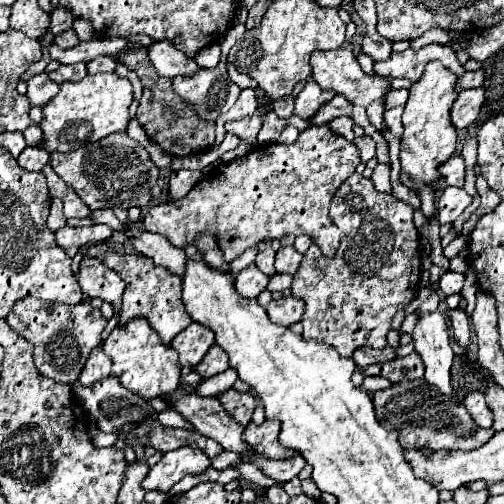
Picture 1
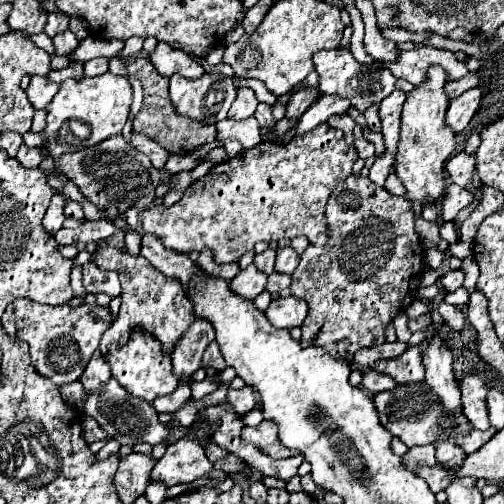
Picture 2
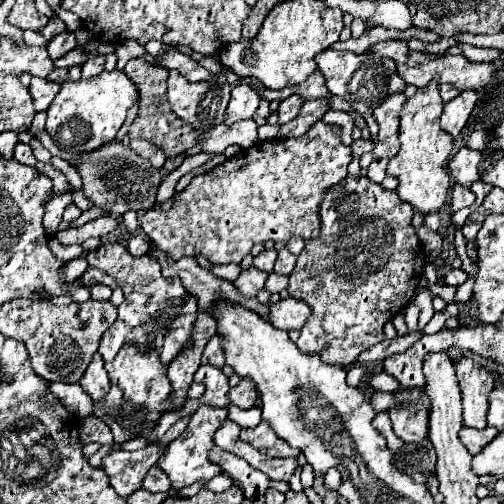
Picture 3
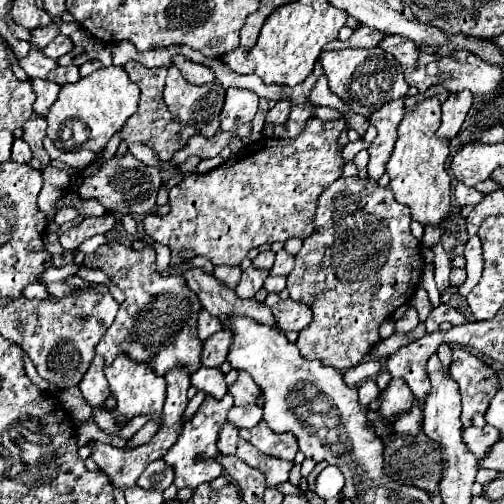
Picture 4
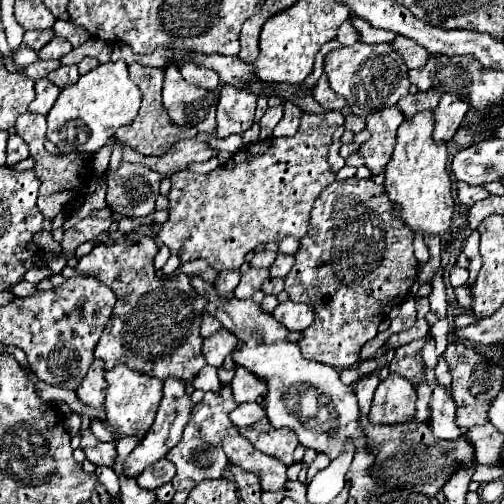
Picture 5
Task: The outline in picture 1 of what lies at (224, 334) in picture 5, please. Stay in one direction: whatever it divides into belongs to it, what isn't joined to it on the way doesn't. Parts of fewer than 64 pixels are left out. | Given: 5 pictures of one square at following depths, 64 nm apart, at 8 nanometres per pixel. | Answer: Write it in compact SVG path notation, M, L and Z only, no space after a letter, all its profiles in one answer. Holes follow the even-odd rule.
M214 344L214 346L206 352L206 356L202 358L202 362L196 366L196 372L198 372L202 378L210 378L210 376L214 376L214 374L224 372L228 366L230 366L230 364L228 364L228 356L224 354L224 350L222 350L218 344Z

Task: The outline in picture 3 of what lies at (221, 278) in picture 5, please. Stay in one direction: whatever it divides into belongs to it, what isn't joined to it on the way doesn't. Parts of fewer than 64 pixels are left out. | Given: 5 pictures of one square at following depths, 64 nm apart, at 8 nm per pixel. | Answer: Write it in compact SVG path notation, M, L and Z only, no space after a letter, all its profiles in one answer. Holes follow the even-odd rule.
M224 264L224 266L212 266L212 272L218 278L224 278L228 282L234 282L240 276L240 266L238 264Z

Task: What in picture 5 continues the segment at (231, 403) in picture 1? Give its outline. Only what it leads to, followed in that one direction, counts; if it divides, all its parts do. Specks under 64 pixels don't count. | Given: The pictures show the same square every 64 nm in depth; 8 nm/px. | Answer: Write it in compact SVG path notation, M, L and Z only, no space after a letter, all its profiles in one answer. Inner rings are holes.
M236 366L236 376L230 386L234 392L234 400L238 404L262 400L268 392L268 386L264 384L264 380L260 380L258 376L252 376L252 372L248 372L248 368L244 366Z

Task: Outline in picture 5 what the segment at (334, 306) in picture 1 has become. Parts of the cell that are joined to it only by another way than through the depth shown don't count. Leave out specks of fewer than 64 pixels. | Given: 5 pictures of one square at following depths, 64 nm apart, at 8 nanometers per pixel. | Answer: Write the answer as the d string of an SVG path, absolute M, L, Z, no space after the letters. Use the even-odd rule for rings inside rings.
M370 178L336 180L316 198L310 212L310 230L300 238L300 248L294 254L296 264L288 272L284 286L290 300L308 304L314 310L314 324L298 340L304 358L338 368L348 368L358 362L360 348L378 334L378 324L388 316L392 306L406 300L410 286L416 282L418 262L414 258L412 238L412 232L392 218L392 202L384 188Z

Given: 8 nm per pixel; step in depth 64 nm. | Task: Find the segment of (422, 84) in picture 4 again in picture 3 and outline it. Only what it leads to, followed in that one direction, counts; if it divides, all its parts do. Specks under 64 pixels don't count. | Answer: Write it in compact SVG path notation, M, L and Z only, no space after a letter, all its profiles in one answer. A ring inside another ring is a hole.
M410 52L406 64L398 64L398 74L406 80L406 84L414 84L416 88L426 88L436 76L438 82L448 82L456 90L482 90L492 80L492 62L472 62L464 54L426 54L426 52Z

